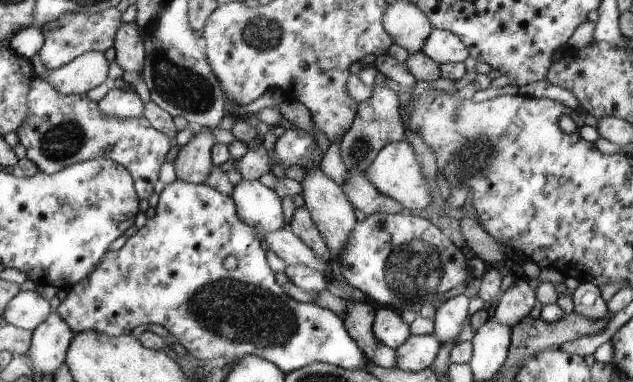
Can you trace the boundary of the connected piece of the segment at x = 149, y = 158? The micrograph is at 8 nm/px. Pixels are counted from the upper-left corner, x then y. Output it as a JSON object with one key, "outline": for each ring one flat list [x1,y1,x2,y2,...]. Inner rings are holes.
{"outline":[[34,75,27,95,29,112,25,122,17,129,19,142,26,148,26,158,33,161,40,172,55,174,68,166,96,158,106,158,122,164,134,179,134,190,143,206,154,193,158,169,164,163,166,153,170,151,170,138,152,127,144,116,122,119,120,116,103,114,97,102,93,102,86,93,62,95,56,91,48,79]]}

